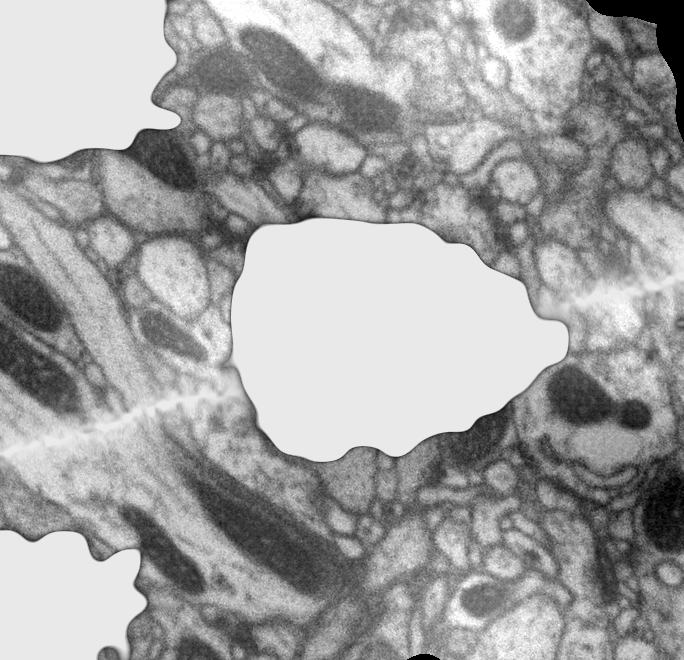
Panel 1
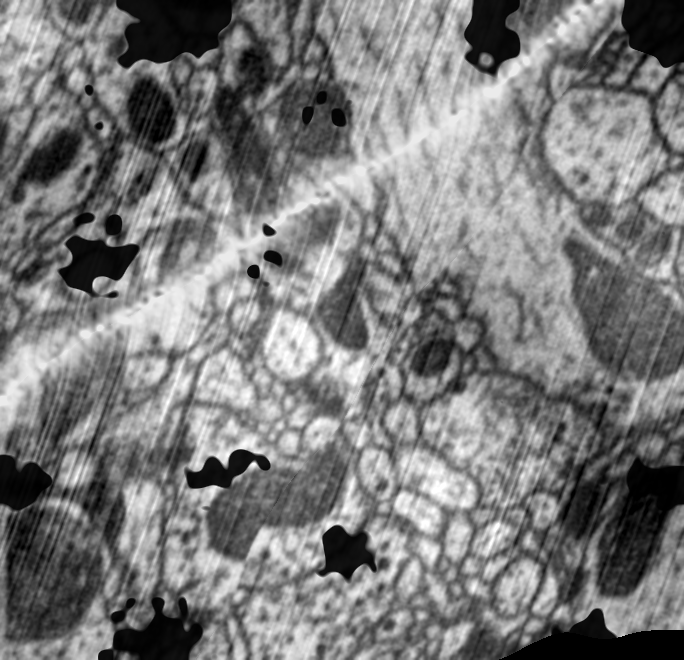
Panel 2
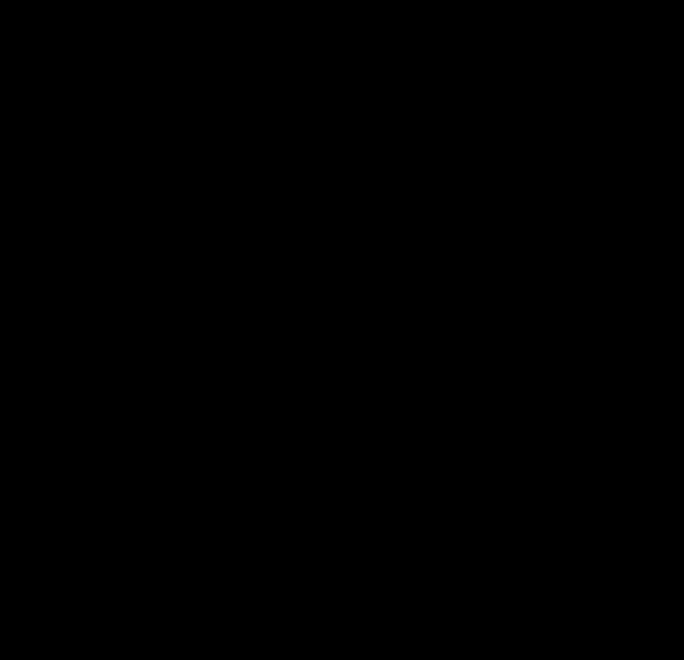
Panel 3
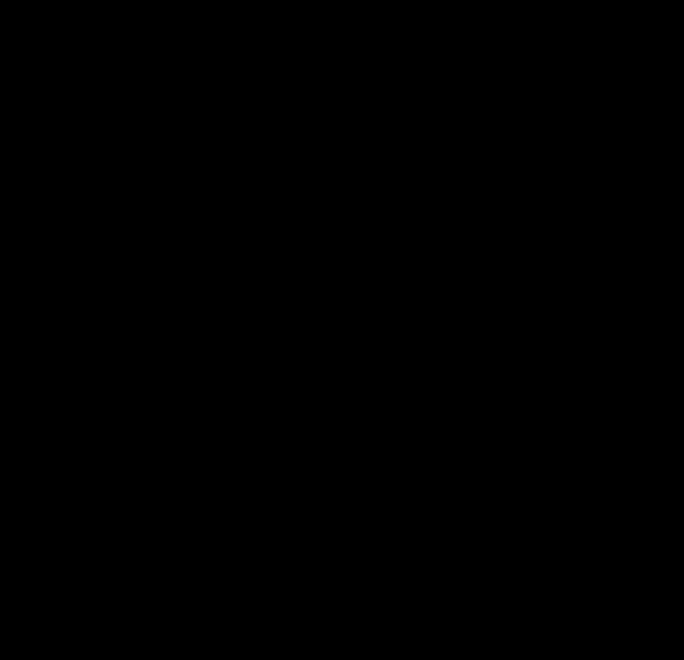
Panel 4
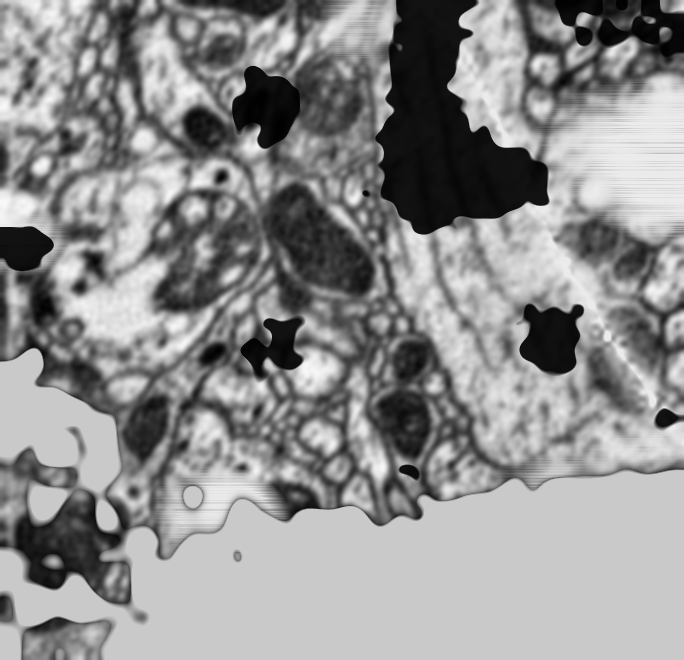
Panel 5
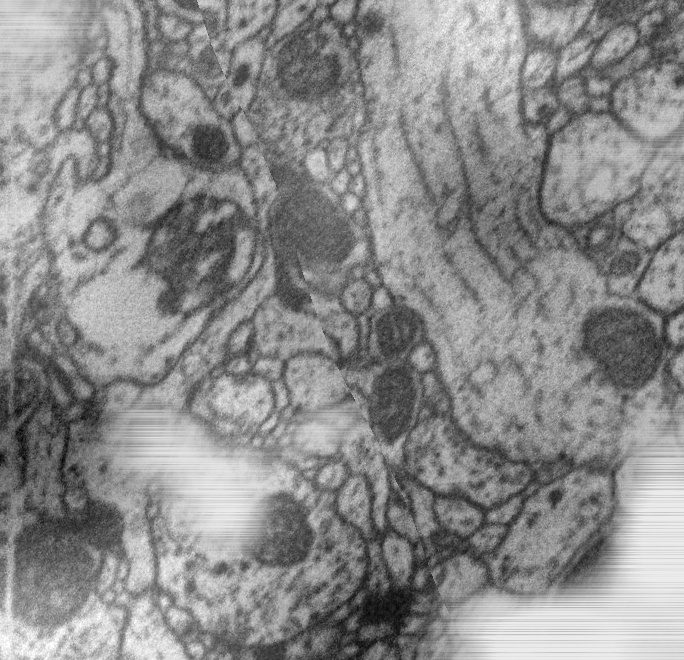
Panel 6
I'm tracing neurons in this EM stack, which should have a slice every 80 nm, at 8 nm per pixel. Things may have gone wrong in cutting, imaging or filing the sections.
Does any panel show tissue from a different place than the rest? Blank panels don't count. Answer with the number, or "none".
1

